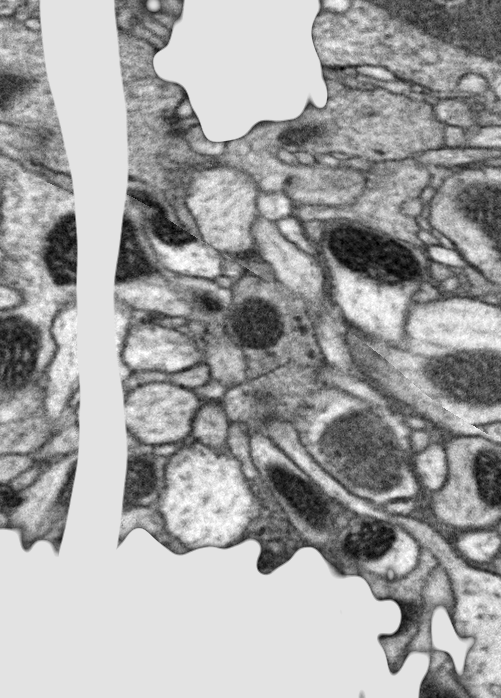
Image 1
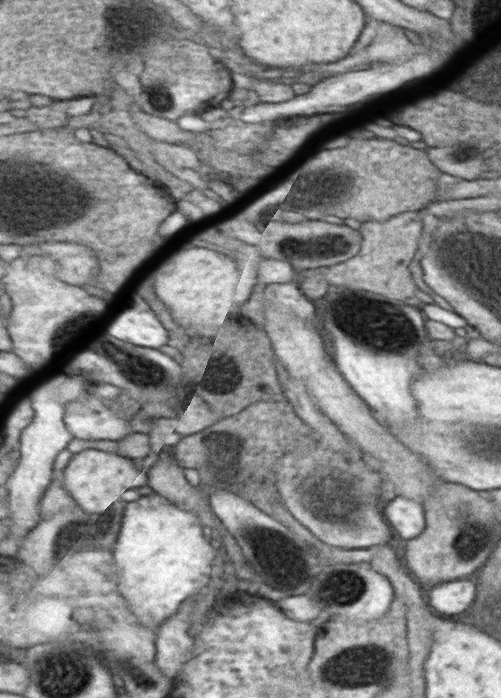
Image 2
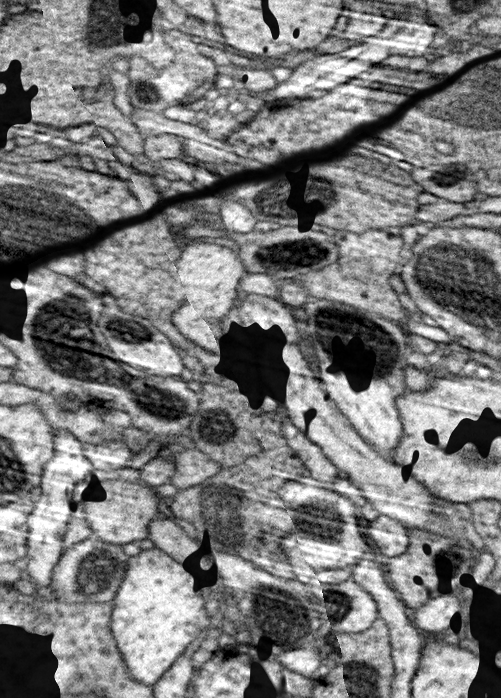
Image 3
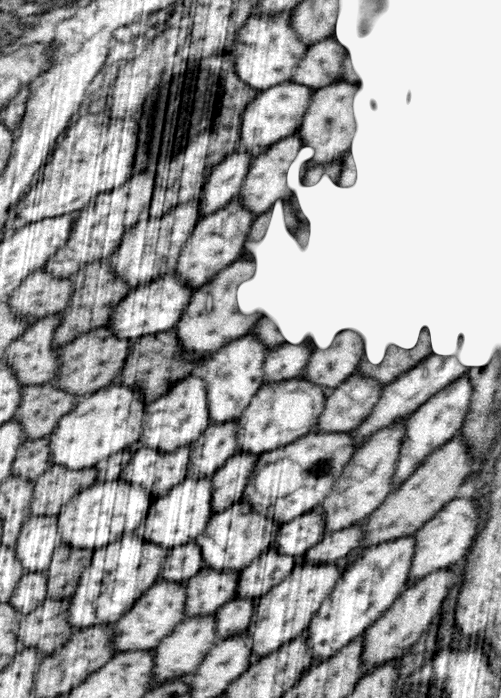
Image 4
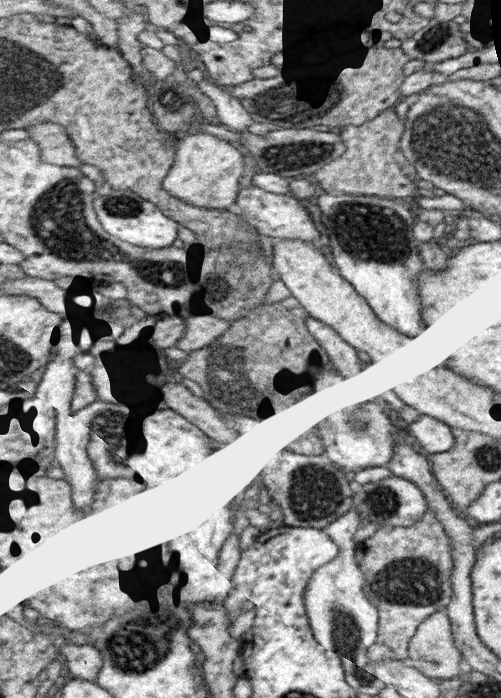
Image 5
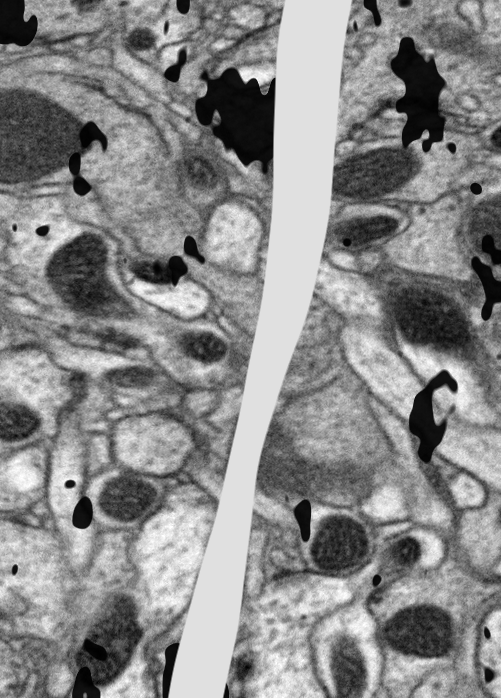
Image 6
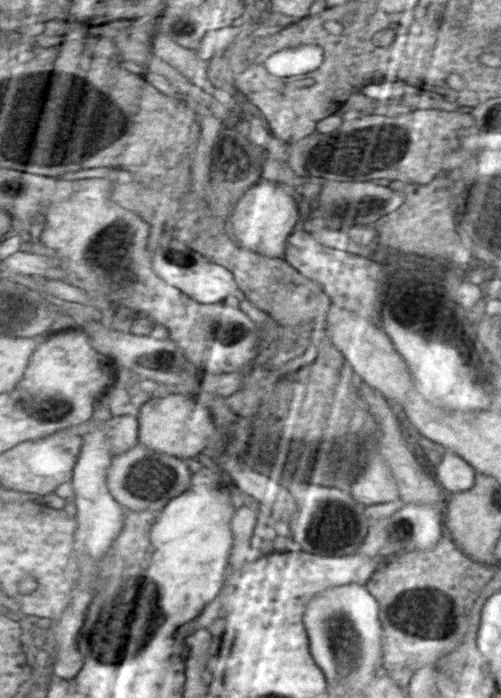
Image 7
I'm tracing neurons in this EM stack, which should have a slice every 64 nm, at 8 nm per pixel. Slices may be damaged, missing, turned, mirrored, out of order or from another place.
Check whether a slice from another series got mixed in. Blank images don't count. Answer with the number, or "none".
4

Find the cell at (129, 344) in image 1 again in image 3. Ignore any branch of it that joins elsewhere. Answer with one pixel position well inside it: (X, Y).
(114, 455)

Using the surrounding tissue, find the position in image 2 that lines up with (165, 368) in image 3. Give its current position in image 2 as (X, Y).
(150, 339)

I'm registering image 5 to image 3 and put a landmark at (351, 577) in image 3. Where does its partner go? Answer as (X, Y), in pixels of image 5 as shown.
(396, 474)

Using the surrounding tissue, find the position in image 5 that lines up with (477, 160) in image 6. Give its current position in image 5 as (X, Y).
(406, 72)

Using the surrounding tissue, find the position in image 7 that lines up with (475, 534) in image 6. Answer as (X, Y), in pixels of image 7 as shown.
(469, 516)

